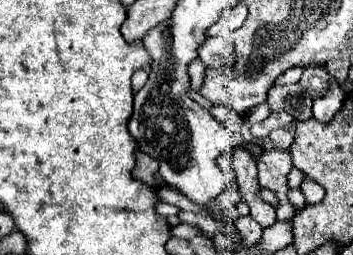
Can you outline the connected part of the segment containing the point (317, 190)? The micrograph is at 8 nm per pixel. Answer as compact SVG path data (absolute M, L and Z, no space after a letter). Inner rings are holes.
M305 176L305 180L301 182L301 192L305 194L305 200L307 200L309 206L321 202L323 196L325 196L323 186L319 186L315 180L311 180L311 178L307 178L307 176Z

